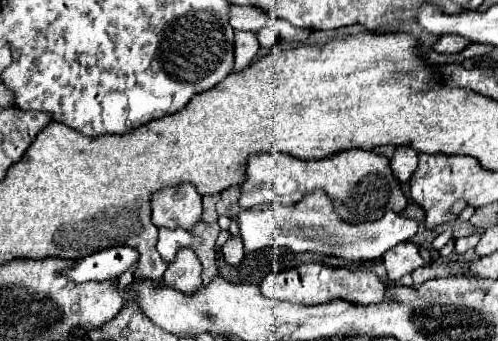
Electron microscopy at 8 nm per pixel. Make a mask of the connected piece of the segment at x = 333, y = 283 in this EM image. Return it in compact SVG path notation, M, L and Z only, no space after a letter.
M309 263L309 265L289 269L289 271L277 271L277 273L267 275L261 283L263 293L271 299L293 301L293 303L309 303L309 305L319 305L319 303L325 303L325 301L333 301L337 297L347 299L349 303L357 303L357 305L381 303L381 301L389 301L387 299L389 287L391 285L387 285L381 277L377 277L369 269L351 271L347 267L329 267L329 265L321 265L321 263Z

